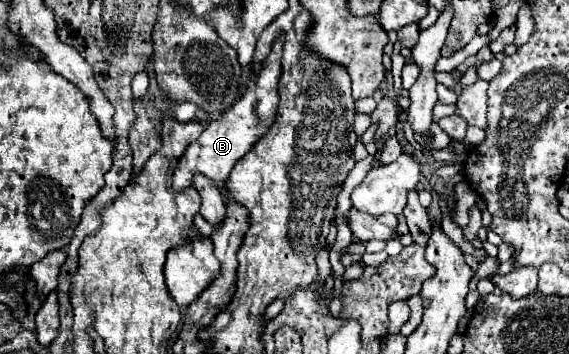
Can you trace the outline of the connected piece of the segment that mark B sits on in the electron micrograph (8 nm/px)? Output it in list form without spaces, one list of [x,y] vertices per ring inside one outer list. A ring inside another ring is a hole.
[[[279,36],[273,42],[271,54],[265,58],[263,62],[263,70],[255,76],[251,74],[249,78],[249,86],[243,92],[241,100],[223,116],[219,116],[217,120],[213,120],[203,134],[199,136],[197,142],[193,142],[183,160],[179,160],[179,166],[175,168],[173,174],[173,188],[177,190],[185,190],[189,186],[193,186],[193,176],[195,172],[203,174],[205,178],[209,178],[217,188],[221,188],[229,176],[229,172],[233,170],[233,166],[255,146],[255,142],[259,138],[265,136],[265,132],[269,130],[273,118],[275,118],[275,110],[277,110],[277,102],[279,102],[279,94],[277,94],[277,82],[279,82],[279,74],[281,74],[281,46],[283,46],[283,36]]]

